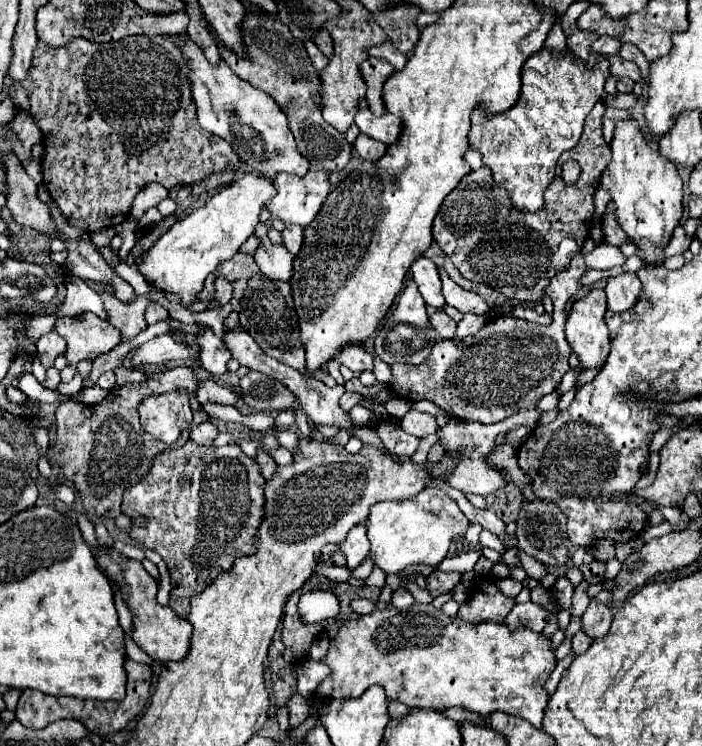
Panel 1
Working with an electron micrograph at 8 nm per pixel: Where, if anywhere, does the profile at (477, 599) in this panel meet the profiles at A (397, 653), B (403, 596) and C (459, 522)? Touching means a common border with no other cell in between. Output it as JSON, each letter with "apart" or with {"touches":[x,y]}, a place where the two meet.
{"A":{"touches":[478,623]},"B":"apart","C":"apart"}

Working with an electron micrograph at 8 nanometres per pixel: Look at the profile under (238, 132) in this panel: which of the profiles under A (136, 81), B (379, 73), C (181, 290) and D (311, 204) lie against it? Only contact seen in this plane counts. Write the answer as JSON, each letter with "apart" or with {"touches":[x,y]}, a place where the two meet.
{"A":{"touches":[196,106]},"B":"apart","C":{"touches":[262,175]},"D":{"touches":[292,173]}}

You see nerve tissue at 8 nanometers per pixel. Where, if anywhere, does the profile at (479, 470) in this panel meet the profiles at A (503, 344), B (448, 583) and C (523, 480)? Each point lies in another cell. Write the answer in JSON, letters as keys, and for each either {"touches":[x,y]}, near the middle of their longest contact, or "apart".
{"A":{"touches":[491,423]},"B":"apart","C":{"touches":[493,465]}}

